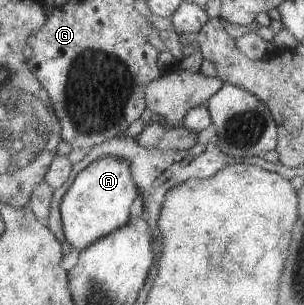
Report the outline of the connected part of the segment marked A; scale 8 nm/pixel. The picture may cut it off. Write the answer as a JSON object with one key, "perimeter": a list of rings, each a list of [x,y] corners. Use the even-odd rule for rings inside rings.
{"perimeter":[[[105,155],[82,167],[82,171],[74,178],[63,197],[61,205],[65,234],[70,245],[82,251],[130,222],[130,207],[132,201],[138,199],[138,195],[141,195],[139,185],[128,160]]]}

